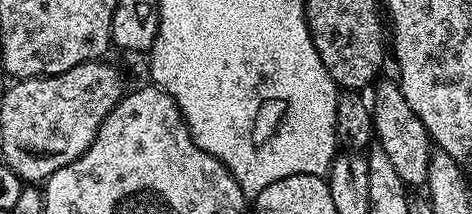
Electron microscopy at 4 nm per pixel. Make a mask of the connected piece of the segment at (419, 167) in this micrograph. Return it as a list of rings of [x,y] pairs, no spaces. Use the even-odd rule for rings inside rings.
[[[380,79],[375,82],[371,90],[372,97],[370,96],[375,144],[382,151],[386,151],[386,156],[390,158],[394,171],[398,171],[405,185],[409,187],[427,186],[430,159],[434,152],[432,137],[426,131],[422,119],[414,115],[410,103],[406,103],[406,95],[402,95],[399,84],[395,80],[384,80]]]

